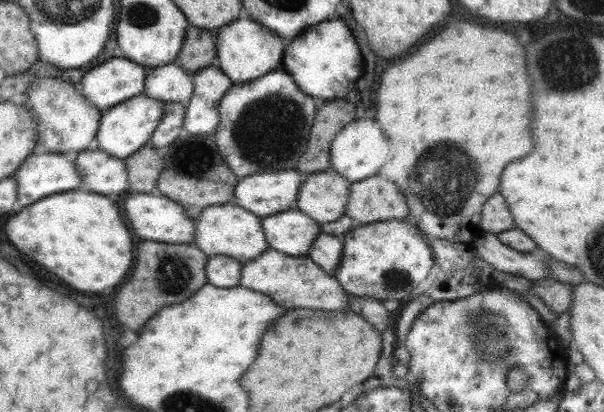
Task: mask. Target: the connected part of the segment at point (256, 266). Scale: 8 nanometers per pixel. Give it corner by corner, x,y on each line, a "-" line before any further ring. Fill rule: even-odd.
266,249
240,267
238,286
259,292
273,300
280,308
312,308
312,310
346,310
349,295
344,292
335,277
324,272
308,256
288,256

